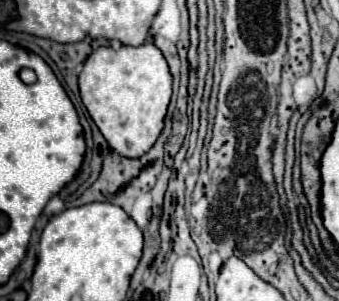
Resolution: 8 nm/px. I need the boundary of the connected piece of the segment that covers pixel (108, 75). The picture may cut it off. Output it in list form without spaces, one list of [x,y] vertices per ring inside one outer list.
[[[143,43],[139,47],[123,45],[117,51],[111,47],[99,47],[83,63],[83,71],[79,73],[79,95],[109,147],[121,157],[141,157],[153,147],[163,129],[163,119],[171,99],[171,73],[165,57],[153,43]]]

